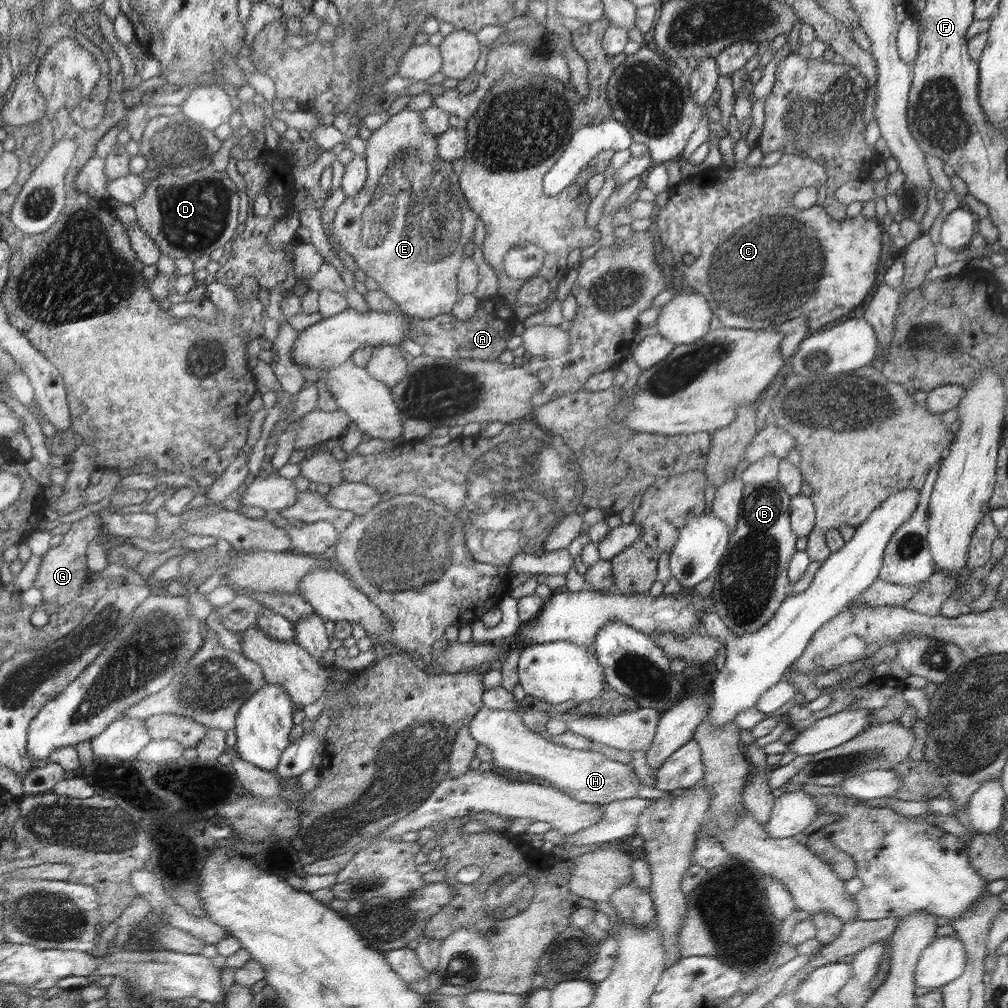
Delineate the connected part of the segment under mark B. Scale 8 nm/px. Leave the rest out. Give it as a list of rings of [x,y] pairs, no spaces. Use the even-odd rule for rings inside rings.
[[[774,479],[748,489],[741,503],[735,531],[731,533],[728,548],[717,567],[719,575],[710,594],[710,610],[719,613],[724,624],[737,635],[762,628],[782,601],[793,593],[787,570],[792,556],[798,551],[796,540],[799,536],[791,527],[790,498]]]

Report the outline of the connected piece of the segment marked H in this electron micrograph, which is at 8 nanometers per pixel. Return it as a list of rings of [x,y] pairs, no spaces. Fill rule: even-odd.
[[[483,706],[468,724],[468,728],[478,744],[490,748],[495,769],[527,772],[579,802],[605,807],[616,800],[639,797],[642,790],[631,765],[615,762],[598,752],[574,750],[553,743],[549,738],[528,728],[522,714],[516,711]]]

